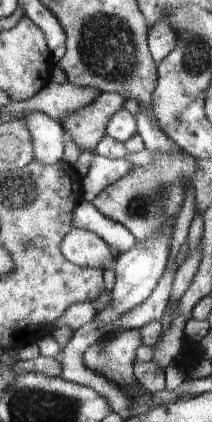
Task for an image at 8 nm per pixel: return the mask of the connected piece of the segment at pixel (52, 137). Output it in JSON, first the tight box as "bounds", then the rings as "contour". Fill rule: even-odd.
{"bounds":[20,111,65,165],"contour":[[[40,111],[29,112],[20,120],[26,122],[31,134],[33,160],[37,159],[46,165],[55,165],[63,160],[65,134],[58,120]]]}

